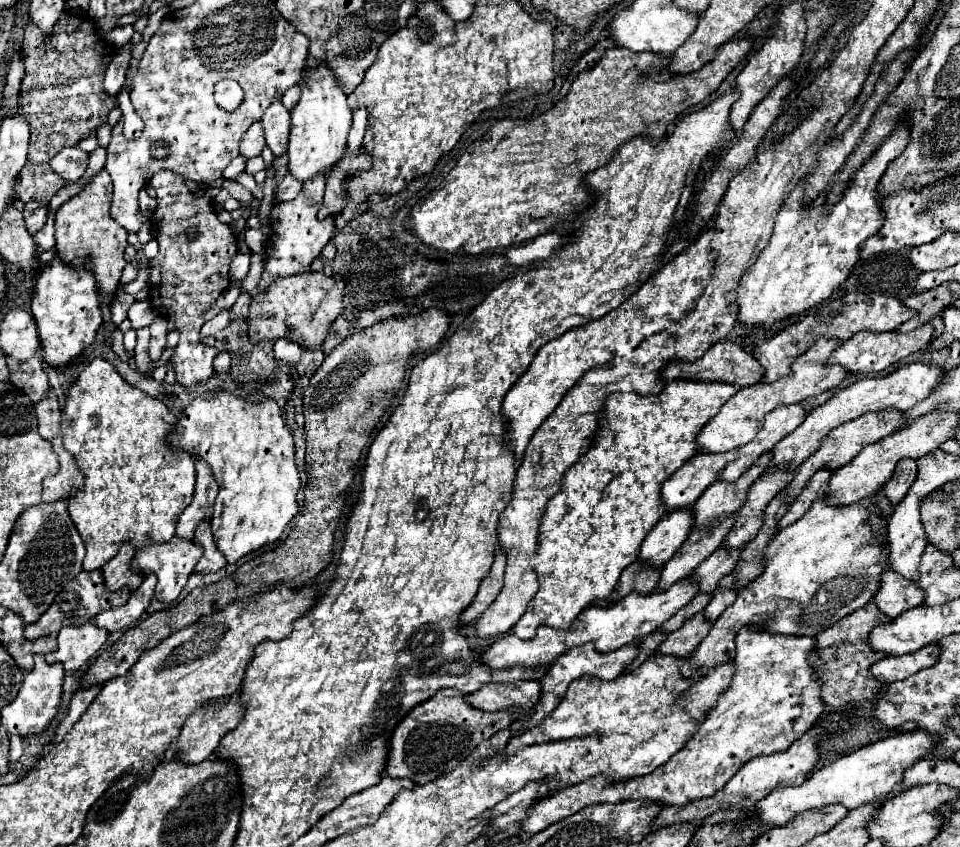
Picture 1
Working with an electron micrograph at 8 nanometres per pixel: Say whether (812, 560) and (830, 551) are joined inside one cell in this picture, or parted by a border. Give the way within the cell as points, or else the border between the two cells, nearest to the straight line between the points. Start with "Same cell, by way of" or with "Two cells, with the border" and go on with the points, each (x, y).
Same cell, by way of (808, 558)

